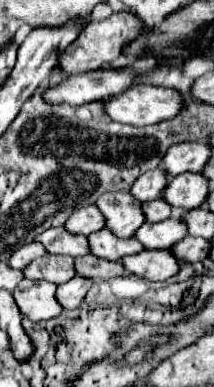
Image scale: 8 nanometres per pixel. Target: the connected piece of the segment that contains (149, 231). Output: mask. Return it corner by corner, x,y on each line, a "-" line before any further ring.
168,218
156,224
146,222
138,228
134,236
144,244
144,248
160,250
160,248
170,248
174,246
174,242
186,238
186,226
182,226
182,222
176,218

